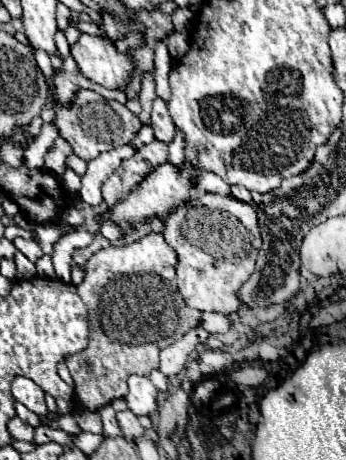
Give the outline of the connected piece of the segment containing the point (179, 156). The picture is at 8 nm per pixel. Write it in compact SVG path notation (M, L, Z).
M176 127L176 135L172 139L172 143L168 145L170 147L170 159L176 167L182 165L182 159L184 159L184 133Z

